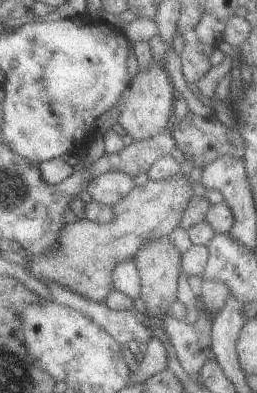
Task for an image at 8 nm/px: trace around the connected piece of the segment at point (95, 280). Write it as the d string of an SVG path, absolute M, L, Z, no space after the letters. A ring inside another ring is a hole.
M177 173L165 180L149 180L133 189L125 197L110 206L112 218L107 223L99 223L85 218L76 218L73 223L64 224L58 233L56 244L43 255L28 256L25 259L27 273L41 282L53 282L69 291L101 303L109 290L113 289L111 272L123 260L131 260L136 251L147 241L167 236L180 222L180 215L187 202L192 197L191 183L188 176Z

